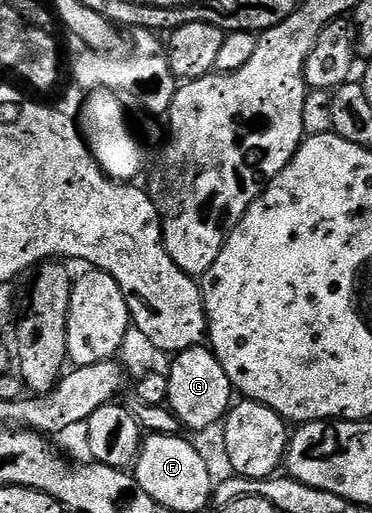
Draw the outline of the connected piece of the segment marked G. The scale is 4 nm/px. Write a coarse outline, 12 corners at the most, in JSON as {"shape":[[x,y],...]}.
{"shape":[[178,353],[168,407],[185,428],[216,427],[235,391],[215,353]]}

